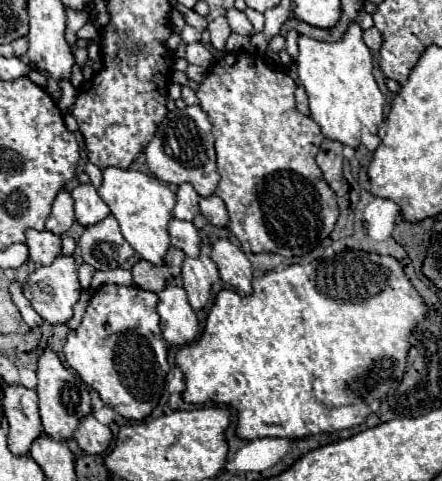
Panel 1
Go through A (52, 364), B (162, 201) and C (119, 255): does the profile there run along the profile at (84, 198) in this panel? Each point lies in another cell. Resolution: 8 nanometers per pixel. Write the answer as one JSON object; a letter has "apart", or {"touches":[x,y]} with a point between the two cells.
{"A":"apart","B":{"touches":[102,200]},"C":{"touches":[98,222]}}

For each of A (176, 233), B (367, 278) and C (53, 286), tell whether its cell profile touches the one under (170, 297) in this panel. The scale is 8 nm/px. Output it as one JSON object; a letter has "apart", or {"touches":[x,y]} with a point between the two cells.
{"A":"apart","B":{"touches":[192,340]},"C":"apart"}

